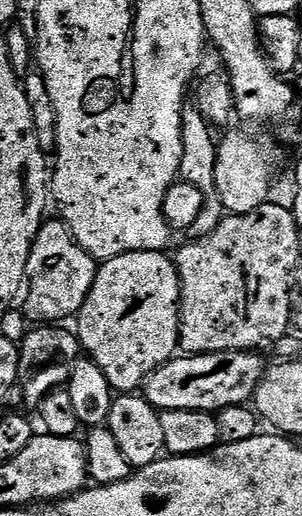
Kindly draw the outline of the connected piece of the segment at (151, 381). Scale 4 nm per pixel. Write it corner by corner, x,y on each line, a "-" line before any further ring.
259,351
251,352
207,352
201,356
180,354
161,366
154,375
144,381
142,395
160,412
170,410
198,410
199,412
221,412
223,408
248,404
255,397
256,388
262,382
266,363

